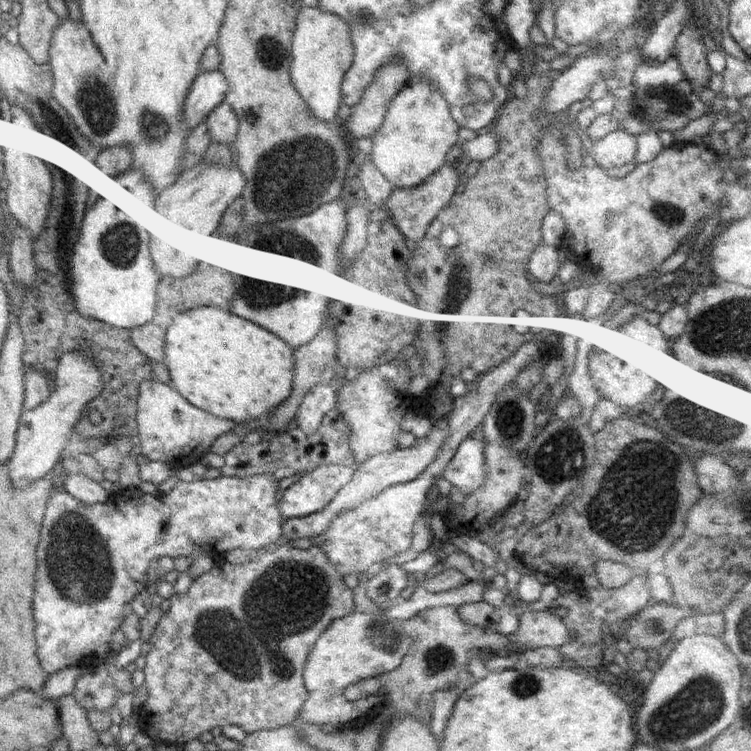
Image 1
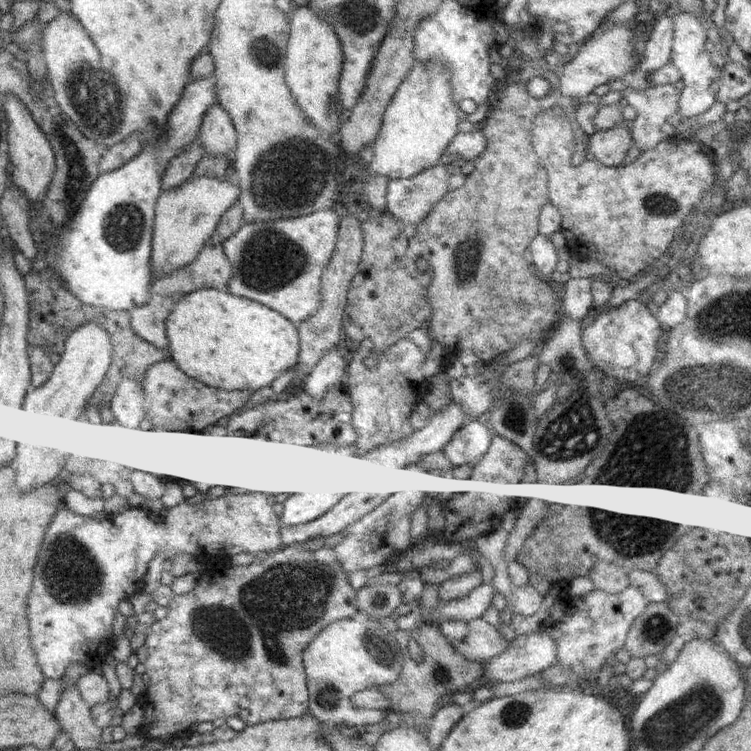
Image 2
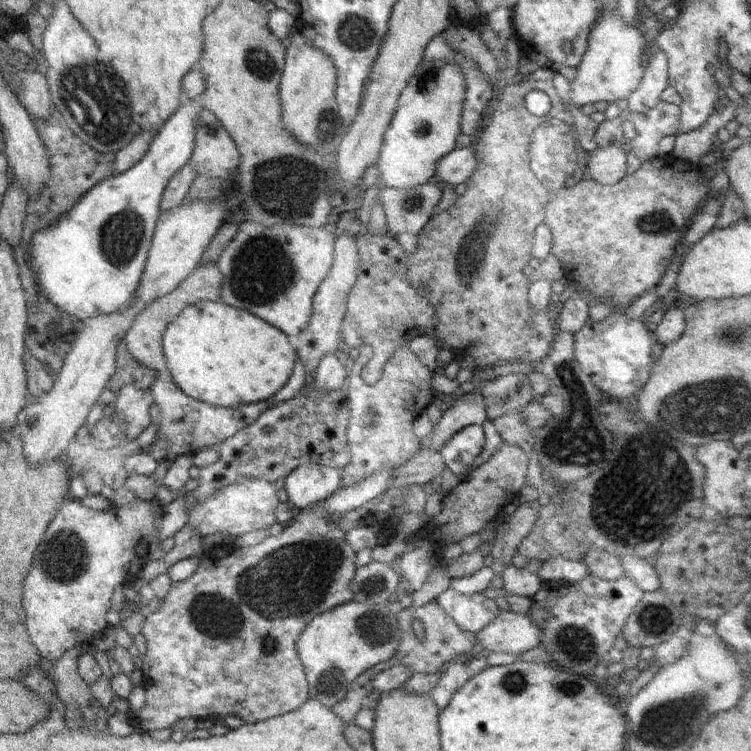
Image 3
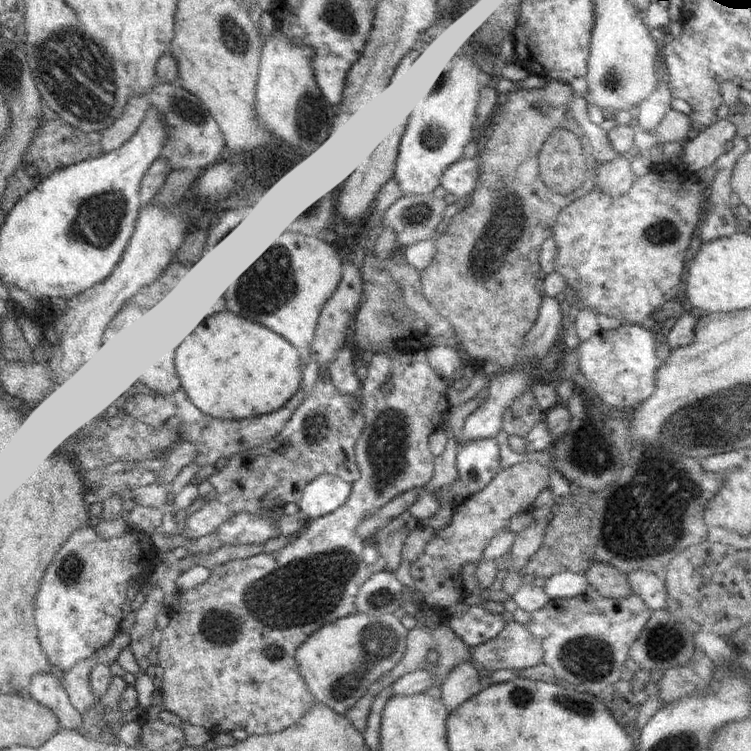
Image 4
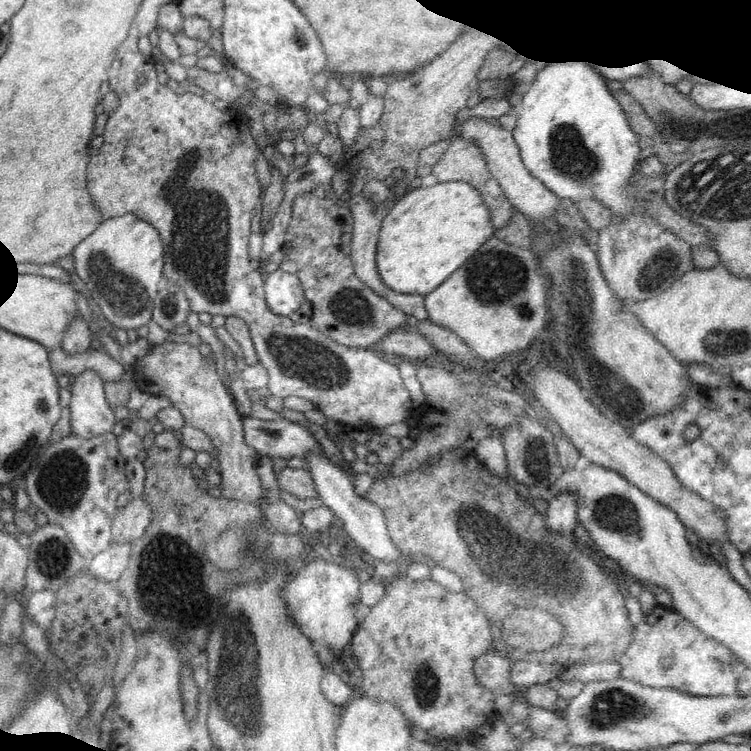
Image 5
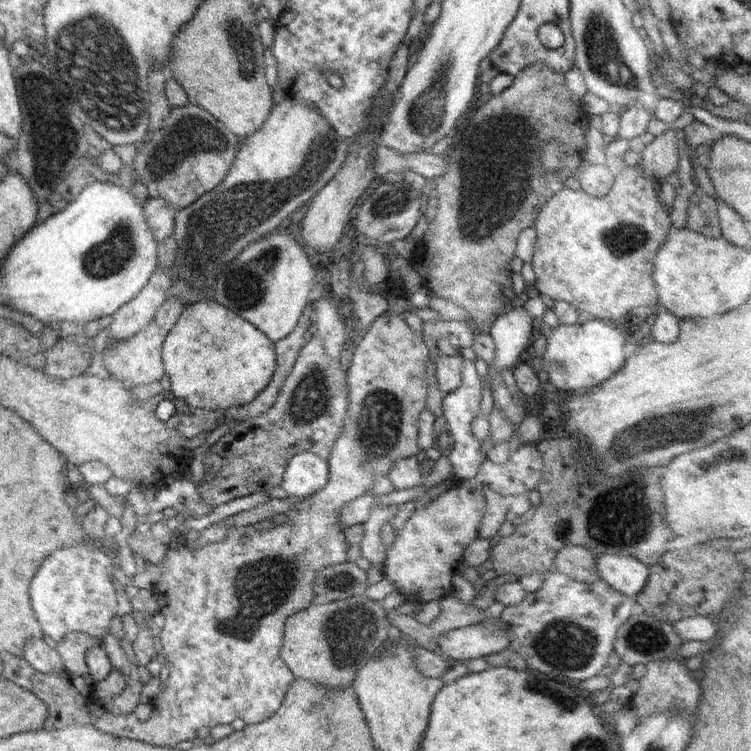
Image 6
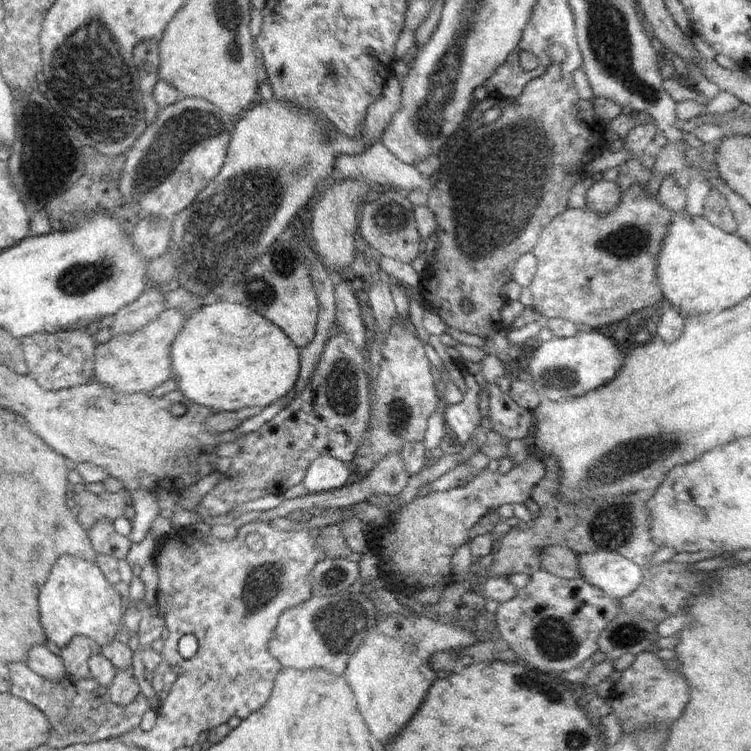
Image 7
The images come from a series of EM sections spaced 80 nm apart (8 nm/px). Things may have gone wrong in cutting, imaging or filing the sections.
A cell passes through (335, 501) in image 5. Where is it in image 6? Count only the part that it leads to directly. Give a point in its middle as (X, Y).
(510, 333)

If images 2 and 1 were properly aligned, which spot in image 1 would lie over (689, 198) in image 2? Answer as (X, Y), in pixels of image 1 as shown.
(690, 205)

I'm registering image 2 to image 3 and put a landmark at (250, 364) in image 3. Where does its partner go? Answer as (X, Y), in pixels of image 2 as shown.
(252, 349)

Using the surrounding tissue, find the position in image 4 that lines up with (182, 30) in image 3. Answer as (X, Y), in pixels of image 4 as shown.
(163, 10)

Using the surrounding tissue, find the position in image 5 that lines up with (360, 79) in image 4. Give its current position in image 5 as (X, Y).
(657, 466)

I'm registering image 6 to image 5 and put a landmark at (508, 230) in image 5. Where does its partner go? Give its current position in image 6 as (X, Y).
(203, 285)

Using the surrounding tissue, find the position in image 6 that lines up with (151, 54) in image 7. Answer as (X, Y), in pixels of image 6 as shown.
(157, 52)

